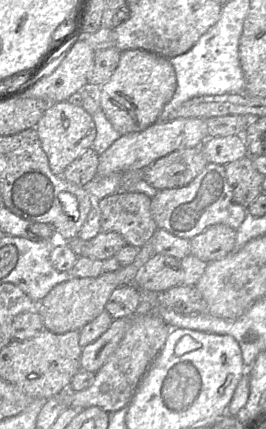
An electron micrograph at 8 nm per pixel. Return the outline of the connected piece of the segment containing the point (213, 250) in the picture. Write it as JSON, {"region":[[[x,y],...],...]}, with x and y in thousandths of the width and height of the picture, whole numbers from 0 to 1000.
{"region":[[[812,522],[714,559],[718,592],[789,613],[827,606],[883,583],[891,536]]]}

